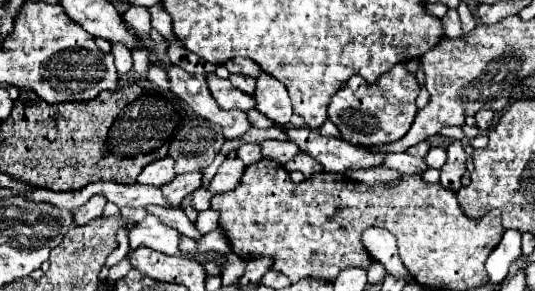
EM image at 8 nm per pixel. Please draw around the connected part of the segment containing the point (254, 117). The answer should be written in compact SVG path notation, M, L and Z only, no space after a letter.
M254 108L248 110L248 120L250 120L250 124L254 128L270 128L270 126L274 126L274 124L270 124L270 120L264 114L258 114Z

